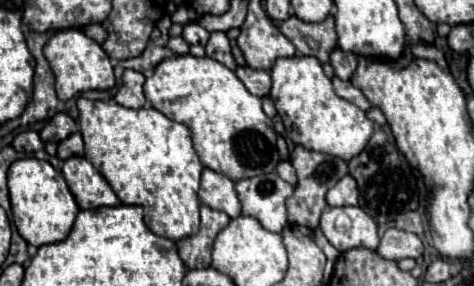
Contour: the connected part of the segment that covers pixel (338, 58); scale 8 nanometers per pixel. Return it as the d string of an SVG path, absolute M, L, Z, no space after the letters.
M336 47L332 53L330 53L330 65L334 67L334 73L336 77L348 81L356 69L356 55L350 53L350 51L342 51L340 47Z

